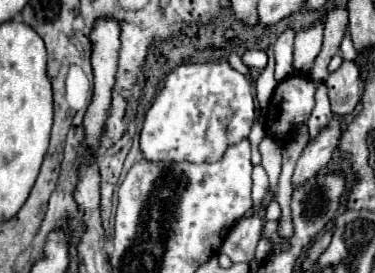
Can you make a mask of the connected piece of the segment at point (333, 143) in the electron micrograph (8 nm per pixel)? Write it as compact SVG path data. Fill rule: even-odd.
M331 117L329 125L323 127L317 137L313 137L307 147L303 149L299 161L297 161L297 167L295 167L295 173L293 173L293 185L301 185L305 183L307 179L315 177L319 169L323 169L329 161L331 161L331 155L333 151L337 149L339 145L339 139L341 139L341 121L337 117Z

